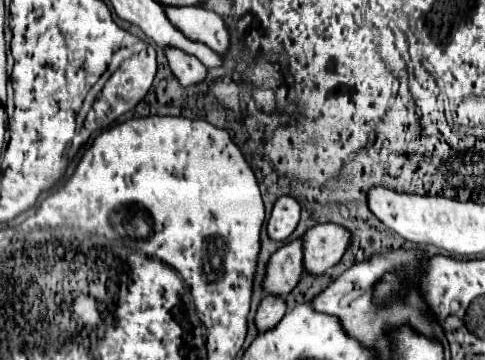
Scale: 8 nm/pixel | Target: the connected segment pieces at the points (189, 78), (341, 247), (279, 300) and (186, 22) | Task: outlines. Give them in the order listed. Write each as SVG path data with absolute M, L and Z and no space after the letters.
M168 47L166 57L168 57L170 69L172 69L174 77L180 81L180 85L190 87L190 85L196 85L196 83L206 79L208 69L198 59L194 59L192 55L186 55L182 51L176 51L176 49Z
M336 223L312 227L304 235L304 267L308 273L326 273L352 243L352 233Z
M264 295L258 313L256 313L256 325L258 331L268 331L270 327L276 327L276 323L286 313L286 299L280 295Z
M164 7L164 11L188 39L208 45L218 55L228 53L230 33L218 13L198 7Z

